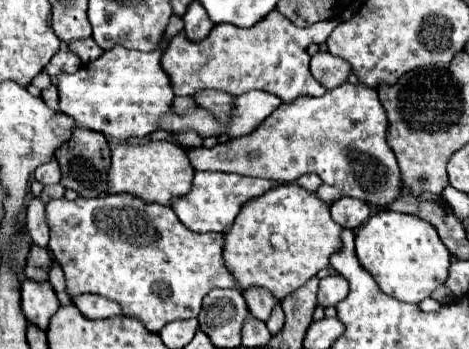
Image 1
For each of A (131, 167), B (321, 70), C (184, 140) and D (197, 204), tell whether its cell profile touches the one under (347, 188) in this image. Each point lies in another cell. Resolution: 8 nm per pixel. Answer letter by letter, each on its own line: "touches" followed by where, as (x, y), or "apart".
A: touches (189, 160)
B: touches (336, 86)
C: touches (194, 147)
D: touches (237, 173)

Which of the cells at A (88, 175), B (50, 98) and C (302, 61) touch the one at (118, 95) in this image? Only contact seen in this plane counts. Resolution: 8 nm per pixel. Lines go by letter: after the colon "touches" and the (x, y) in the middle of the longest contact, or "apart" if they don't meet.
A: touches (94, 131)
B: touches (58, 95)
C: touches (167, 74)

